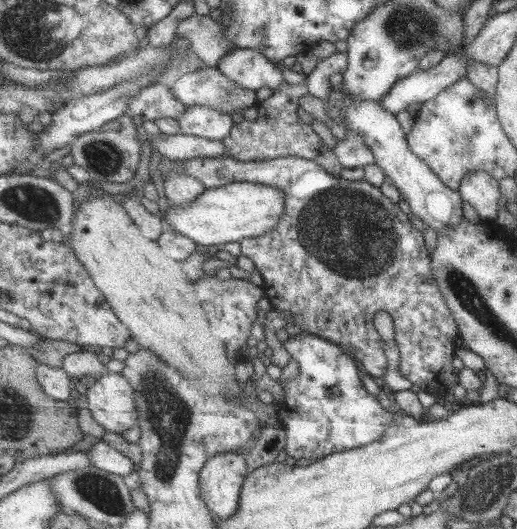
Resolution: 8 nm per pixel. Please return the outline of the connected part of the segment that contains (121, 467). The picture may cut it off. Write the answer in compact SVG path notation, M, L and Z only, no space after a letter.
M99 440L96 445L85 452L97 468L107 472L119 476L129 476L129 474L138 471L138 466L134 460L104 440Z

